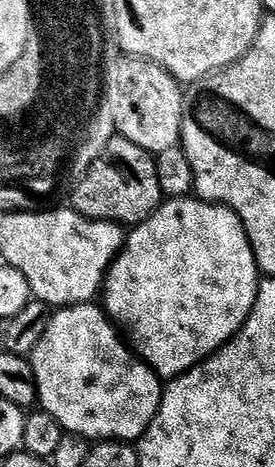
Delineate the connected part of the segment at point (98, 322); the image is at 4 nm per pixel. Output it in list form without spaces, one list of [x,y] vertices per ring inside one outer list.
[[[96,302],[77,303],[74,307],[62,307],[54,310],[48,316],[45,324],[45,332],[39,337],[37,344],[33,346],[31,364],[33,366],[33,381],[37,386],[37,403],[40,410],[51,413],[55,421],[59,421],[62,432],[71,435],[82,435],[84,439],[90,441],[137,441],[144,435],[145,430],[151,425],[155,413],[161,404],[161,393],[163,390],[163,380],[144,359],[138,357],[127,346],[126,340],[119,334],[118,328],[112,319],[105,314],[100,306],[96,307]]]

